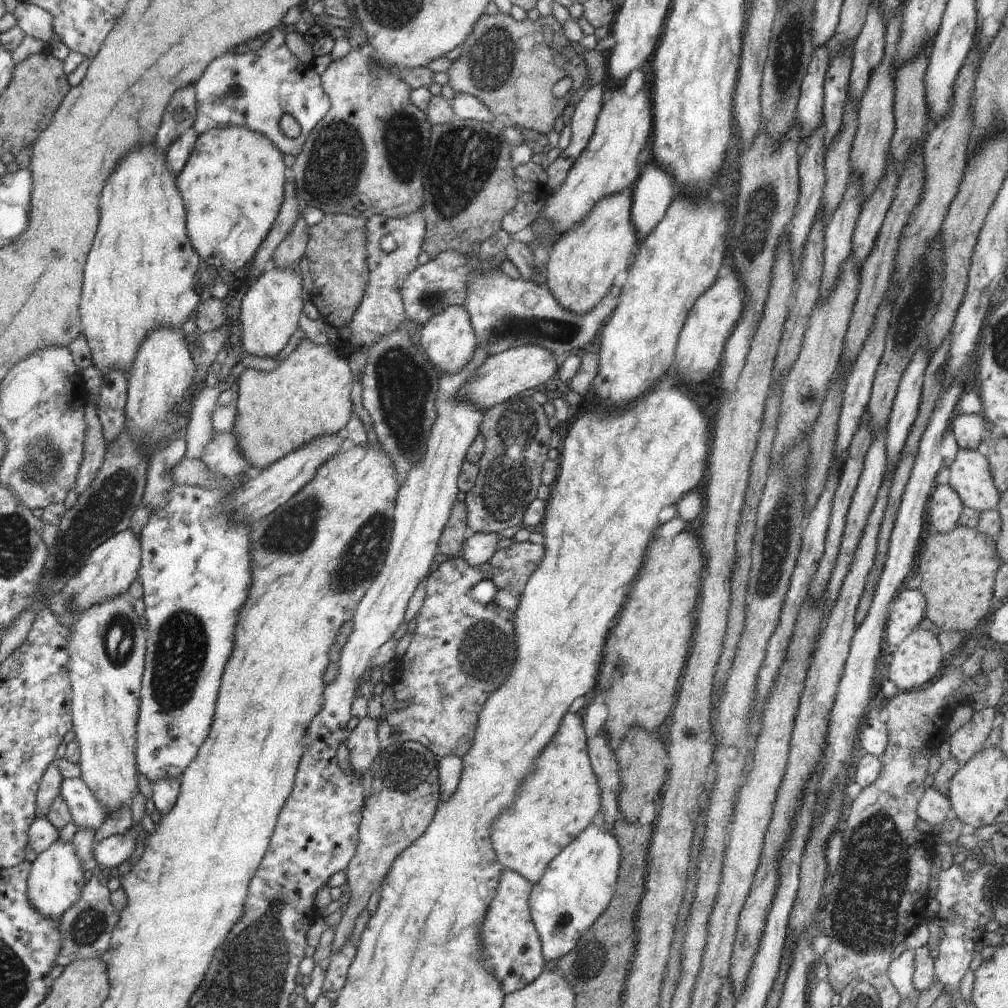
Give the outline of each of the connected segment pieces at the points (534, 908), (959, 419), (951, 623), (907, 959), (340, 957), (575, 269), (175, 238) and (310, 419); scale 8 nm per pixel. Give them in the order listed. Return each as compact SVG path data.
M591 823L551 860L540 882L533 884L529 896L530 914L547 965L554 966L556 961L569 954L580 936L606 910L616 892L621 854L620 844L611 830Z
M957 412L951 420L951 432L954 432L959 448L978 449L986 434L984 423L986 418L975 414Z
M959 524L950 532L936 532L926 537L914 570L922 580L919 589L927 602L925 617L942 631L969 632L976 628L990 612L994 581L1002 563L995 538L977 528Z
M905 950L896 960L891 962L888 968L888 978L894 984L894 988L898 990L901 998L917 1004L920 994L913 986L914 964L914 951Z
M349 941L338 954L331 954L328 958L329 965L325 972L323 991L330 990L340 994L345 987L347 972L354 960L357 948Z
M622 193L604 197L595 204L595 207L590 211L583 223L576 225L560 238L556 238L556 242L552 244L550 259L544 270L544 286L560 303L560 306L563 306L566 310L578 316L584 316L585 313L590 312L609 294L609 290L613 286L614 276L618 272L627 269L630 259L636 254L638 238L631 219L631 200L632 198L626 197Z
M155 142L150 145L142 145L140 148L129 153L126 160L120 161L120 168L108 178L108 184L102 190L102 198L100 198L100 226L94 238L90 254L88 254L84 270L82 283L81 299L79 302L79 313L82 323L82 334L87 338L89 350L93 356L93 366L101 370L102 376L108 374L114 368L120 371L128 372L133 367L137 352L144 344L147 334L158 327L181 328L182 324L189 318L193 318L194 312L200 300L200 291L198 289L198 264L200 264L197 252L192 248L186 226L186 209L180 191L176 186L176 175L168 170L165 163L165 153L160 153L155 148Z
M307 338L276 370L259 372L256 369L245 369L238 378L237 413L233 426L241 455L250 466L264 470L286 455L311 444L318 437L344 434L344 428L352 416L350 390L354 377L346 359L338 356L330 343L314 345Z

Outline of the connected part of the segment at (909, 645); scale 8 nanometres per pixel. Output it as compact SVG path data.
M916 628L892 652L888 678L902 691L924 687L942 674L945 658L934 632Z

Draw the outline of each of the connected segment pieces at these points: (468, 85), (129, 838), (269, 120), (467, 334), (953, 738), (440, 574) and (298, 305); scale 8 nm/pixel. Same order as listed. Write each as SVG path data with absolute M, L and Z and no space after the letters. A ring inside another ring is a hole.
M500 12L482 15L463 43L460 56L446 72L448 84L456 93L476 97L504 126L530 128L547 135L553 130L554 121L562 115L574 92L588 78L584 59L572 48L563 26L553 14L542 16L536 22L530 19L516 21L512 15ZM545 26L550 26L554 32L551 44L546 44L544 39L542 30ZM556 54L564 55L563 67L556 65L553 59ZM541 60L545 61L544 67L541 67ZM566 76L572 78L571 89L563 97L554 98L551 95L553 85Z
M128 830L121 835L113 835L94 846L94 856L99 867L114 869L126 862L134 854L136 839L135 831Z
M274 28L270 35L271 38L256 52L244 55L231 52L213 60L204 76L193 84L197 136L216 127L247 127L270 139L283 155L298 156L302 152L303 144L312 129L326 116L331 102L322 88L321 75L310 65L300 62L288 49L284 33ZM284 114L290 114L300 125L301 133L295 139L289 139L280 130L280 118Z
M451 306L434 315L421 327L421 350L440 374L457 373L470 361L477 349L477 338L466 307Z
M990 707L974 711L970 721L950 735L950 754L954 759L965 764L986 746L999 709Z
M524 541L497 550L481 567L470 566L462 557L456 556L441 563L426 580L426 597L416 618L414 637L400 660L396 661L392 688L396 700L408 702L408 706L386 712L384 718L393 730L397 742L416 741L431 750L439 759L448 755L462 758L472 746L478 714L484 708L488 696L500 688L516 658L514 644L514 612L518 608L522 591L530 575L540 564L544 548ZM480 580L495 583L496 592L492 602L480 604L471 595L474 584Z
M268 267L249 287L241 302L243 356L275 358L282 352L292 334L297 331L298 319L303 311L302 280L299 270Z

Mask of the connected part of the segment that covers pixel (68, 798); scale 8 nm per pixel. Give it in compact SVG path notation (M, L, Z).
M80 777L63 778L60 795L66 801L72 820L78 828L91 828L96 832L108 816L103 804L96 800L95 794Z

